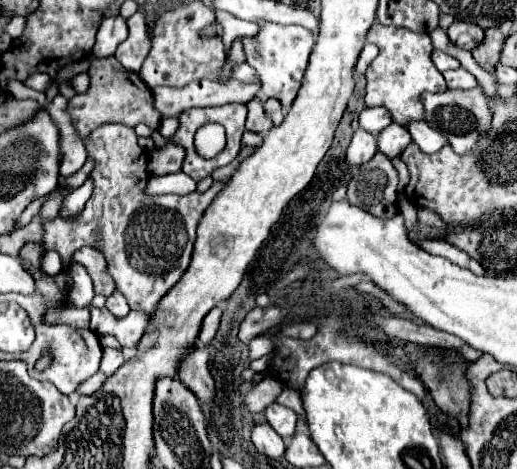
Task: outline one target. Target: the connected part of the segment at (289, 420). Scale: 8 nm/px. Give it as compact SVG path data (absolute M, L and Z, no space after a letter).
M275 402L275 404L267 406L265 418L267 418L267 422L275 428L275 432L285 442L291 440L291 436L295 434L295 424L297 424L297 414L293 410L289 410L289 408L285 408L285 406L281 406L281 404Z

